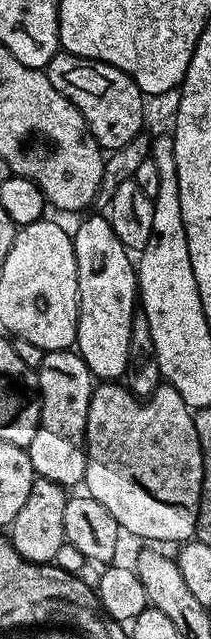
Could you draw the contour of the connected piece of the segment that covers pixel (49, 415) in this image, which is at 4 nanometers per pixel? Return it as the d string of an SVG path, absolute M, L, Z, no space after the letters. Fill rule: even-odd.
M70 349L43 352L36 372L42 410L38 430L28 448L32 467L37 476L63 487L71 487L86 476L86 424L96 381L82 356Z

